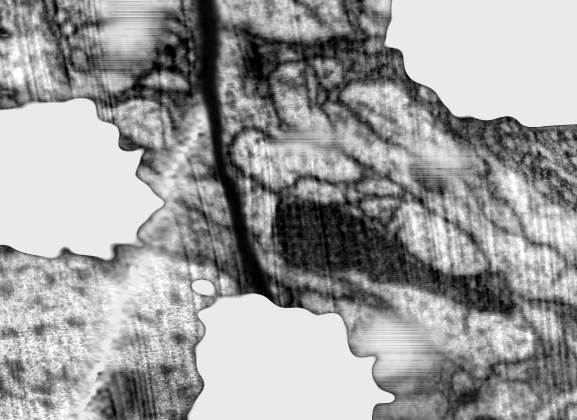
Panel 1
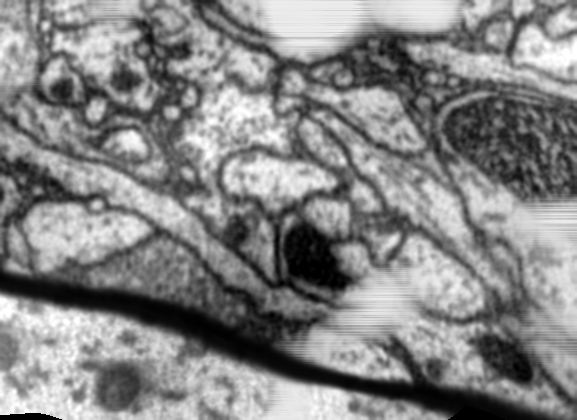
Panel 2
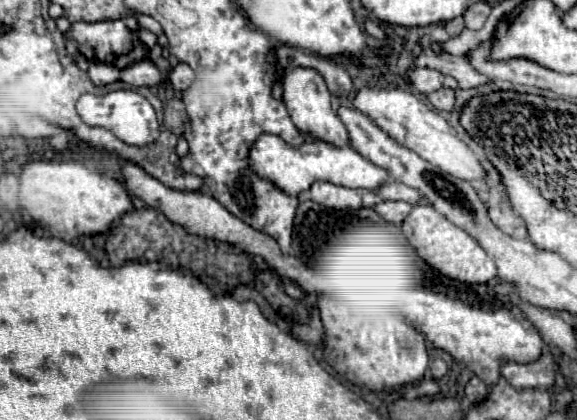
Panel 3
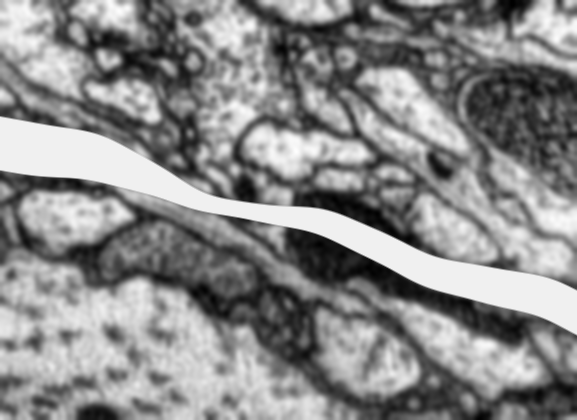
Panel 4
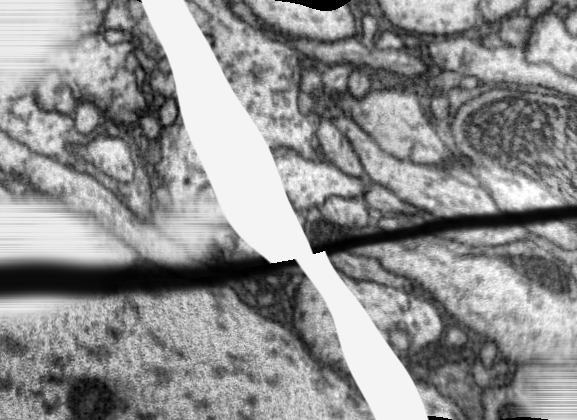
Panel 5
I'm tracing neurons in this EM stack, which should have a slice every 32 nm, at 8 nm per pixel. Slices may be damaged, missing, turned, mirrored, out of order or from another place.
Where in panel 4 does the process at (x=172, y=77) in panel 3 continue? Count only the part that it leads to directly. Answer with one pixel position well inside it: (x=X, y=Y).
(x=192, y=64)

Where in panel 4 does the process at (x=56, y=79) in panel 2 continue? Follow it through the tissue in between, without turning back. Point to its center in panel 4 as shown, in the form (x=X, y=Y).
(x=75, y=32)

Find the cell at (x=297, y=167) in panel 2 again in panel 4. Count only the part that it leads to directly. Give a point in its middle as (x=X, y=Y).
(x=294, y=156)

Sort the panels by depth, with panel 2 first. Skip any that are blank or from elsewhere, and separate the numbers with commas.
2, 5, 4, 1, 3

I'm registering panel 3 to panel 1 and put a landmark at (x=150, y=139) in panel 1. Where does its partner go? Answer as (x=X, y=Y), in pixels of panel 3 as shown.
(x=136, y=134)

